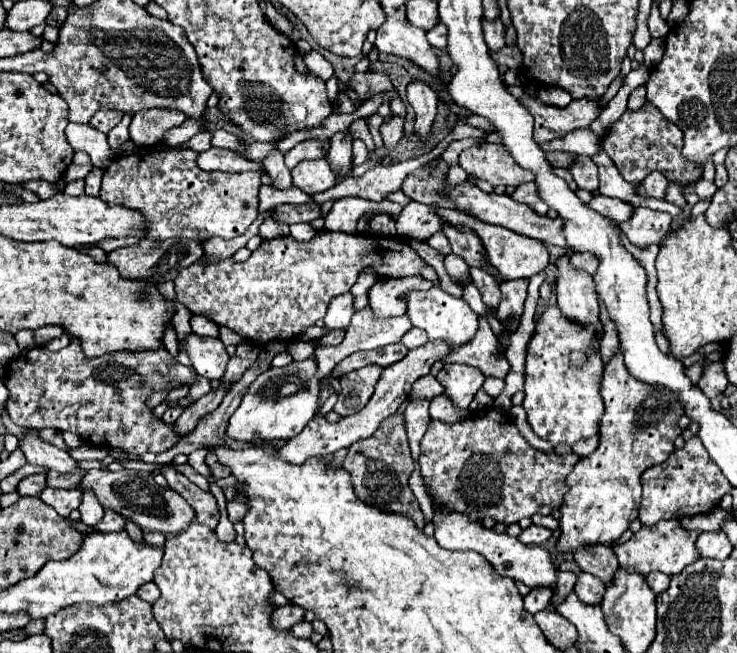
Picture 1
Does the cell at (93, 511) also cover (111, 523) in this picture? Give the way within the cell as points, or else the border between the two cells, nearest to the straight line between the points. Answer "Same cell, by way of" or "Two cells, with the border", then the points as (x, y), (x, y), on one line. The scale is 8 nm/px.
Two cells, with the border (94, 527), (97, 526), (97, 524), (99, 524), (101, 520), (103, 520), (103, 516), (105, 515), (105, 509)

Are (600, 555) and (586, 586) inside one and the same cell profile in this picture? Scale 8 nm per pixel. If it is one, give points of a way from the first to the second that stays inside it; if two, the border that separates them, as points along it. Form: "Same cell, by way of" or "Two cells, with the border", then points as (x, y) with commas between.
Two cells, with the border (581, 572), (593, 574), (594, 577), (600, 578), (603, 581), (603, 584), (606, 585)

